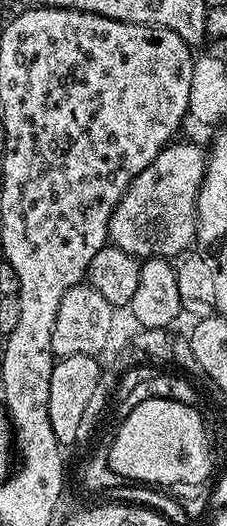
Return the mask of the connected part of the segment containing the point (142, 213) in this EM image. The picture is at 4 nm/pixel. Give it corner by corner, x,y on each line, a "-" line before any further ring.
172,141
127,186
107,225
110,245
129,252
134,258
174,260
195,240
197,192
207,170
207,152
195,142

